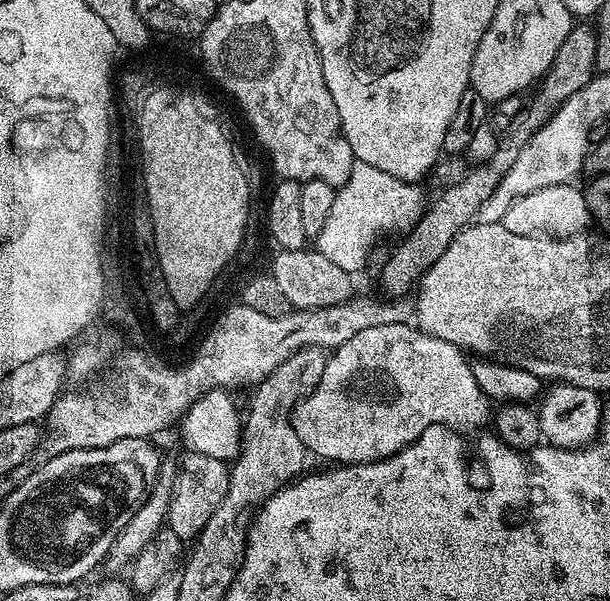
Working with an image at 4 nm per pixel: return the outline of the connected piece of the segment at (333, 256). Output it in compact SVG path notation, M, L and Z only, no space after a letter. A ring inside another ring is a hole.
M356 160L349 178L336 191L329 219L321 234L314 237L314 247L334 265L341 266L350 274L357 274L366 266L375 243L382 236L397 231L406 220L415 222L423 215L423 186L419 182L393 178L393 174L377 170L377 166L369 166L369 162Z

